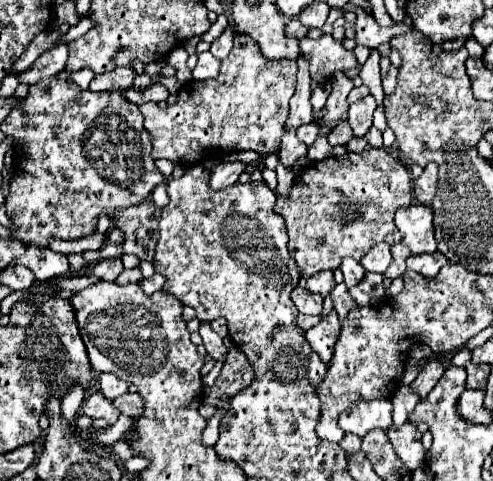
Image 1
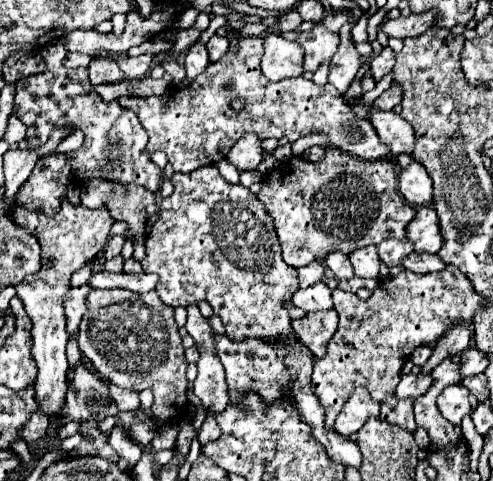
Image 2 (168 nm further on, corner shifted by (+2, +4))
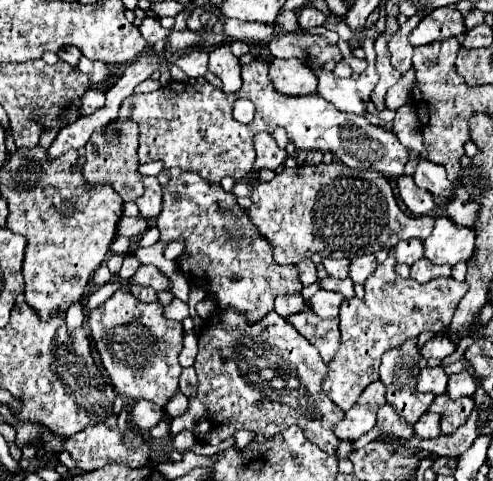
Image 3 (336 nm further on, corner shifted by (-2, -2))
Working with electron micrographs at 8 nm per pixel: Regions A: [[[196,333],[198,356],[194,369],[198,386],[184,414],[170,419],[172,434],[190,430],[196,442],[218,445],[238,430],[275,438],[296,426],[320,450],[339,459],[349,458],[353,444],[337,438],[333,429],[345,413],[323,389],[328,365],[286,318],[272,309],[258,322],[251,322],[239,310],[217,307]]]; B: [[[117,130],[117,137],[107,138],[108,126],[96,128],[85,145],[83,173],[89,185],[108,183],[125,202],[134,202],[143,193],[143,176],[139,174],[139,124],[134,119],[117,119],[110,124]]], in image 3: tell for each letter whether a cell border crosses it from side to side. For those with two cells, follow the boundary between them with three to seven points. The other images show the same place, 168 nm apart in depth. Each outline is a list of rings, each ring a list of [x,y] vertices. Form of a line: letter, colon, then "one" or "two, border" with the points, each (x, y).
A: one
B: one

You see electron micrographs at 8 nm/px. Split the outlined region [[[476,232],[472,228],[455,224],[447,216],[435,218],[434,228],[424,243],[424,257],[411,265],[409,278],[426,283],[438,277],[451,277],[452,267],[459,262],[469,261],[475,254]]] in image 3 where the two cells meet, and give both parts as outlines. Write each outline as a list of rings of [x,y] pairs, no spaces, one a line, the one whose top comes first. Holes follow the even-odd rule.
[[[447,216],[435,218],[434,228],[424,243],[424,257],[436,265],[459,265],[475,254],[476,232],[455,224]]]
[[[423,257],[411,265],[409,278],[416,280],[416,282],[426,283],[438,277],[451,277],[451,272],[452,266],[436,265],[429,262],[426,257]]]

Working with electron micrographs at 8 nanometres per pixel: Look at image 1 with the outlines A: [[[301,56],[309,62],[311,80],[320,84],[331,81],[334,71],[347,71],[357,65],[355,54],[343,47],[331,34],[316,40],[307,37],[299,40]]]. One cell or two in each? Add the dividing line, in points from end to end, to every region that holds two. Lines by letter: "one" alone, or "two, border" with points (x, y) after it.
A: one

